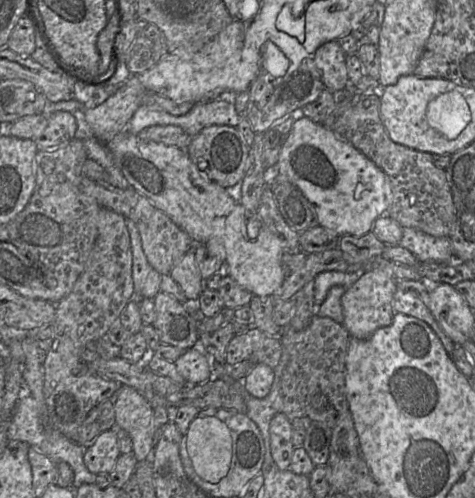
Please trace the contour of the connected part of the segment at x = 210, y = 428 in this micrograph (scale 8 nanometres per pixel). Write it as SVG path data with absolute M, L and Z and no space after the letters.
M196 417L186 436L187 451L197 474L208 482L219 482L227 475L232 458L229 427L217 417Z

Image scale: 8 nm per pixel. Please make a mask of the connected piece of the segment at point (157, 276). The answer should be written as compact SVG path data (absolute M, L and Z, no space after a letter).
M126 219L132 249L134 298L153 299L161 291L161 274L148 262L142 248L139 230L133 220Z

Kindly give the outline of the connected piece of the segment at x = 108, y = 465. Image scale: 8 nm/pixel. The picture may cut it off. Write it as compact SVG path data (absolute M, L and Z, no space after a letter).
M113 429L106 430L85 447L84 464L95 475L110 473L120 454L116 432Z

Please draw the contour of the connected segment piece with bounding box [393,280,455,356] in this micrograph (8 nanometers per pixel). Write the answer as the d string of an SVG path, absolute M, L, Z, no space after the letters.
M398 281L393 298L393 309L395 313L412 316L427 323L440 339L448 355L451 356L455 344L441 329L429 309L429 291L430 285L424 281Z

